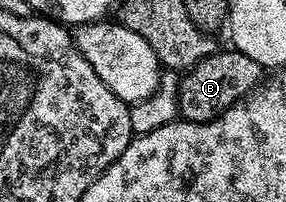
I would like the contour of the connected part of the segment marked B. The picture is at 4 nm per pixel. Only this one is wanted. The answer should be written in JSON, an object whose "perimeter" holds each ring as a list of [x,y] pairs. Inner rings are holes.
{"perimeter":[[[233,49],[215,50],[213,55],[189,68],[178,84],[178,110],[181,118],[188,123],[207,123],[222,115],[233,103],[238,103],[250,94],[264,79],[264,69],[244,57],[244,53]]]}

